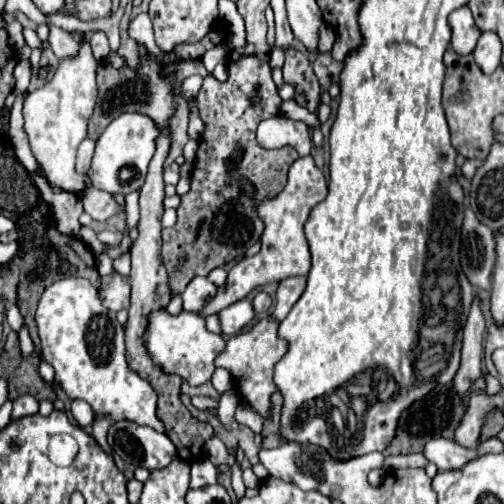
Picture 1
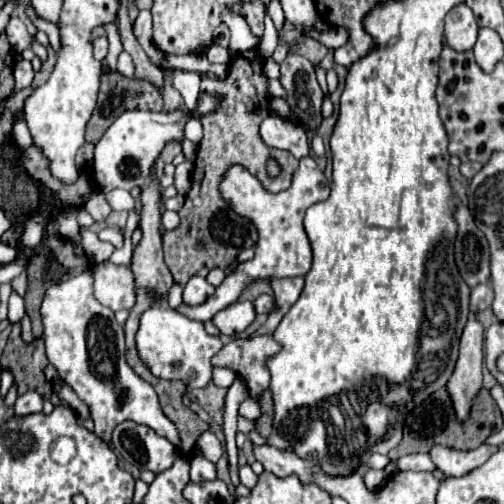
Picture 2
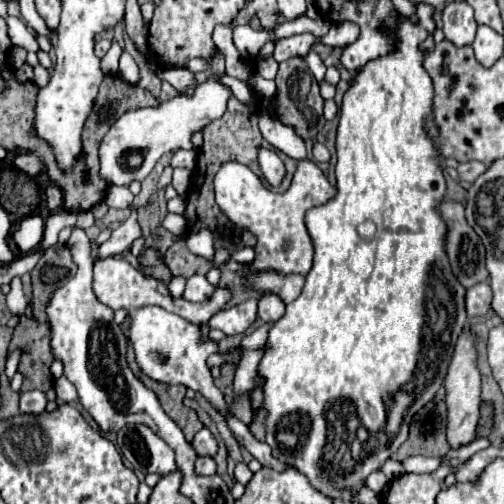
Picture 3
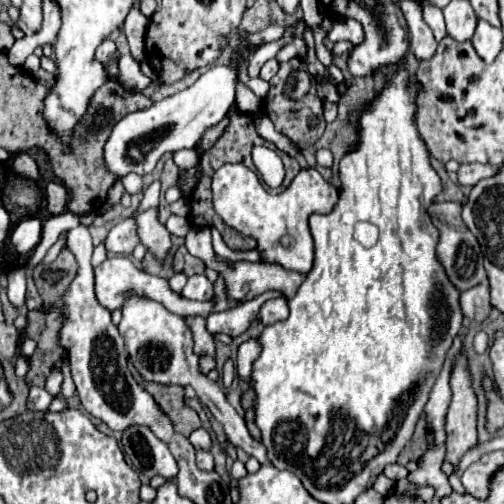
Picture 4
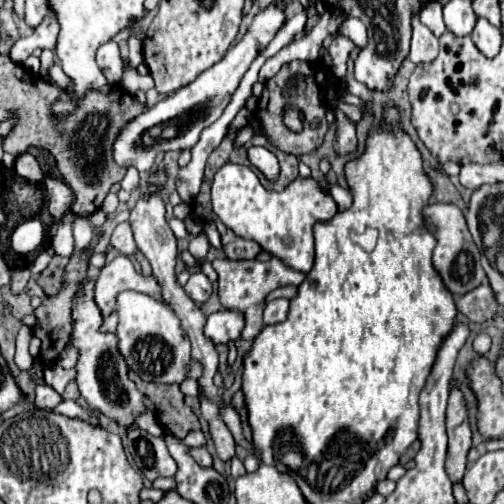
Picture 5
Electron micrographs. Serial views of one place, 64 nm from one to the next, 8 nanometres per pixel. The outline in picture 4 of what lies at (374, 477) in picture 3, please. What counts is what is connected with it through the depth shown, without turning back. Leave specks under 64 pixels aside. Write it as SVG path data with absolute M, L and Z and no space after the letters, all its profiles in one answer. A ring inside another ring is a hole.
M380 474L378 478L376 478L376 482L374 482L374 486L372 486L376 492L380 492L382 496L388 496L390 492L392 492L392 488L394 488L394 482L392 480L388 480L384 474Z

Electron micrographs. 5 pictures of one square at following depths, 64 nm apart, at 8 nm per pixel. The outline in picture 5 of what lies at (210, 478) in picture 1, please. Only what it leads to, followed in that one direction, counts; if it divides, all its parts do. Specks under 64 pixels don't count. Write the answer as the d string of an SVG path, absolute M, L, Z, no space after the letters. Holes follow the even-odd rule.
M190 448L188 454L190 454L200 466L212 466L212 456L208 454L206 448Z

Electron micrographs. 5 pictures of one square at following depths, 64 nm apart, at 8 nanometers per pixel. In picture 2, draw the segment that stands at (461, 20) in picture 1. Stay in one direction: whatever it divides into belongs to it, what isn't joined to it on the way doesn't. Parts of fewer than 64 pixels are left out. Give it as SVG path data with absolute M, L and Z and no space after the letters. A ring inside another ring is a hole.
M456 4L444 18L444 40L458 52L470 50L476 44L478 24L466 4Z

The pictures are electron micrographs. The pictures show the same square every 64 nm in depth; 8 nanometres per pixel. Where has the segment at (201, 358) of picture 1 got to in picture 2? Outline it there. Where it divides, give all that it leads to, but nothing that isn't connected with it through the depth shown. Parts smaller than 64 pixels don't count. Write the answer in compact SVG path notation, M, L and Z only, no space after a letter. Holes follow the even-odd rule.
M150 306L140 314L140 326L136 330L136 350L146 368L162 380L180 380L188 388L206 388L212 380L210 358L222 348L220 338L210 336L202 322L188 320L176 310L164 306Z

